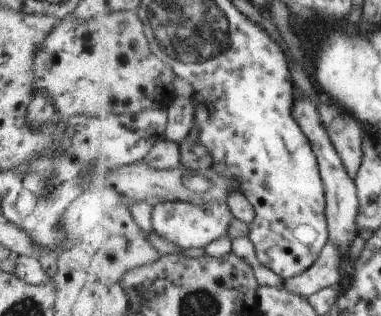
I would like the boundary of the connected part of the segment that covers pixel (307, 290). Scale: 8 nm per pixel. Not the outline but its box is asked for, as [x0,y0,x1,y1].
[284,242,344,298]

